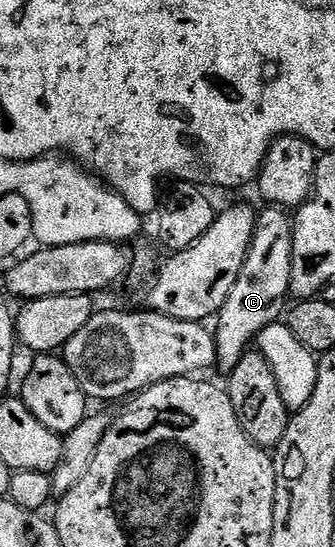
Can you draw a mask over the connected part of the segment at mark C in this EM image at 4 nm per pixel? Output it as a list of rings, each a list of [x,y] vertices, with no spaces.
[[[267,206],[263,210],[257,215],[255,234],[252,236],[243,268],[227,296],[227,301],[215,317],[216,365],[227,374],[239,364],[239,359],[245,356],[258,333],[282,317],[285,308],[282,302],[290,293],[293,222],[284,209]]]

